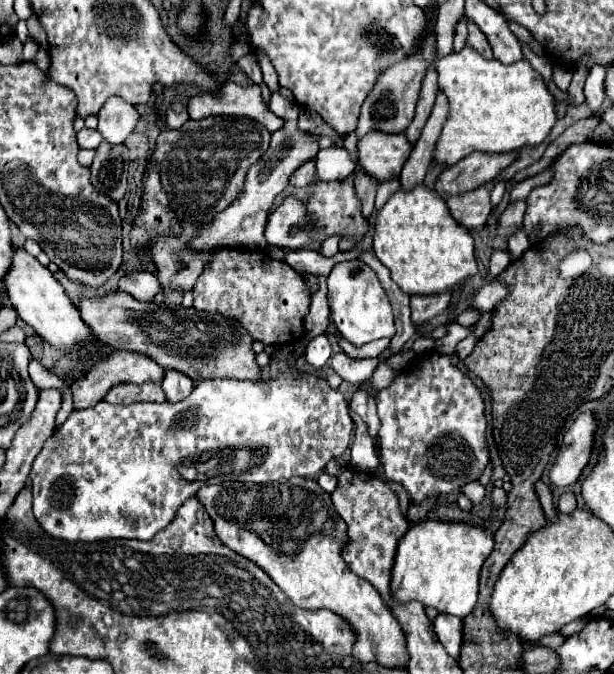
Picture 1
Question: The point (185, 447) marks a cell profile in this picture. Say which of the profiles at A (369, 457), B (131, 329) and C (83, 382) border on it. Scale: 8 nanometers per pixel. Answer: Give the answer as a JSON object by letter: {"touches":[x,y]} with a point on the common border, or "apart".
{"A":{"touches":[351,417]},"B":{"touches":[228,378]},"C":{"touches":[88,406]}}

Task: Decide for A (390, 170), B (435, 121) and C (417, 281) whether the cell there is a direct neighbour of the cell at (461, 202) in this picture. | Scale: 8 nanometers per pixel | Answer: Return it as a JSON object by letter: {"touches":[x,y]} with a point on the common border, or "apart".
{"A":"apart","B":"apart","C":{"touches":[454,218]}}

